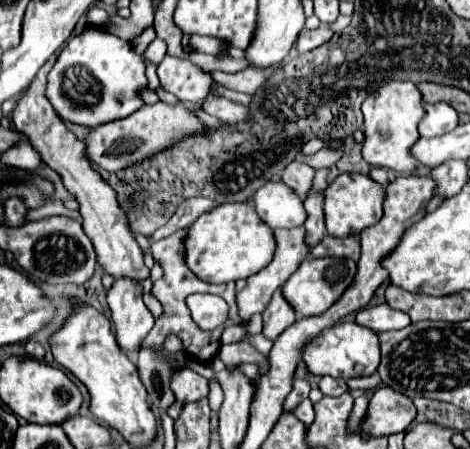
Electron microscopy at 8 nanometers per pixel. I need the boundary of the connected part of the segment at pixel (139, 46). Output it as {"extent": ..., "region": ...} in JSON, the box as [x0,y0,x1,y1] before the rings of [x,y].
{"extent":[132,25,156,58],"region":[[[151,25],[132,42],[135,52],[143,58],[145,50],[155,38],[156,32],[153,25]]]}

